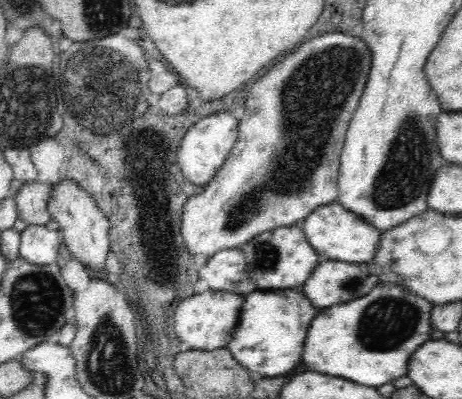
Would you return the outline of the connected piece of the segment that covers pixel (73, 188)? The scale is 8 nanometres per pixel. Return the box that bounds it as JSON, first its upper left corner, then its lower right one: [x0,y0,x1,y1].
[48,180,111,277]

